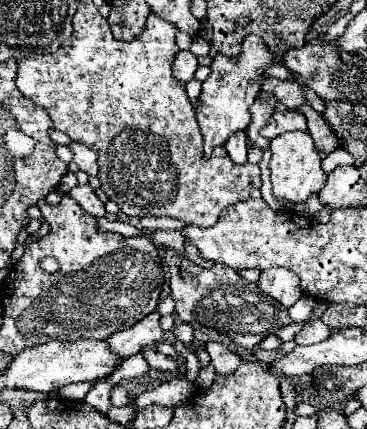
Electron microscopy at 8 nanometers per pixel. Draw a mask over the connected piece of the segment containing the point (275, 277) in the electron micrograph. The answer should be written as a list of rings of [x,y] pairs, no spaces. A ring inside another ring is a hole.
[[[273,267],[261,273],[259,289],[279,301],[283,307],[291,307],[297,303],[297,299],[303,295],[299,287],[299,277],[283,267]]]

